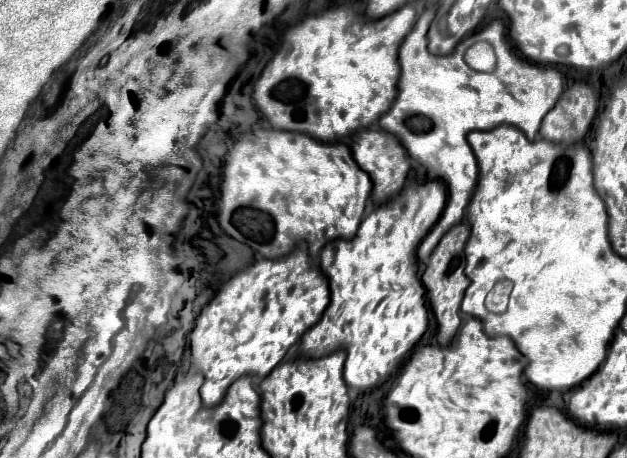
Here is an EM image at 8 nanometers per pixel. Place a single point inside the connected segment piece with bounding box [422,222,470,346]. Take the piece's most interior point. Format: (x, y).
(444, 279)

